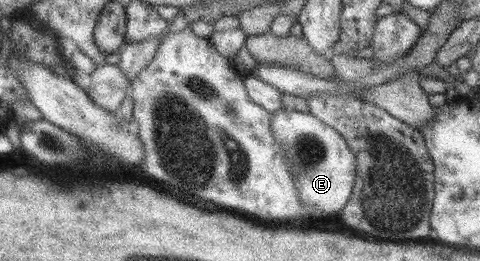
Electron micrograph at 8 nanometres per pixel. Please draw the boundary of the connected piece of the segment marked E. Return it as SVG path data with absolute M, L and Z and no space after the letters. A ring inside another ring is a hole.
M283 107L271 112L269 126L275 142L283 150L301 204L309 206L317 215L323 215L323 219L329 219L325 217L329 213L340 212L349 200L356 178L353 153L341 134L310 113L286 110Z

